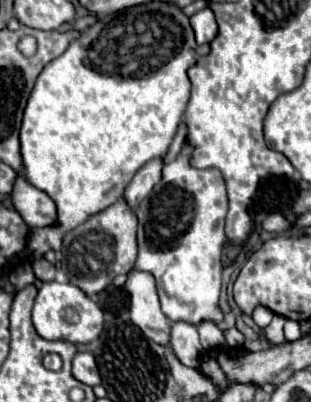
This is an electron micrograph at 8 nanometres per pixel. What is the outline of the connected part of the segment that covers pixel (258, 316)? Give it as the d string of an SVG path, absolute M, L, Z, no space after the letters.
M259 305L259 307L255 307L255 311L251 313L251 319L253 319L253 321L255 321L255 325L259 325L261 329L269 325L271 317L273 317L273 313L271 313L267 307L261 307L261 305Z

